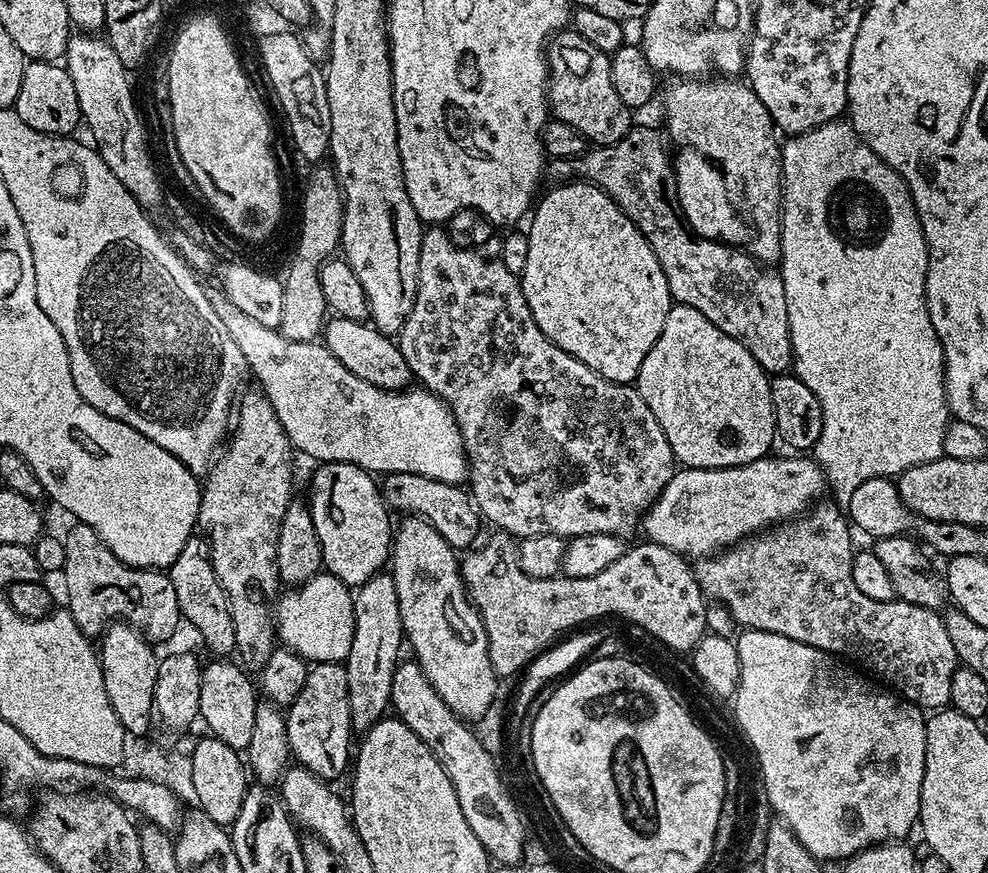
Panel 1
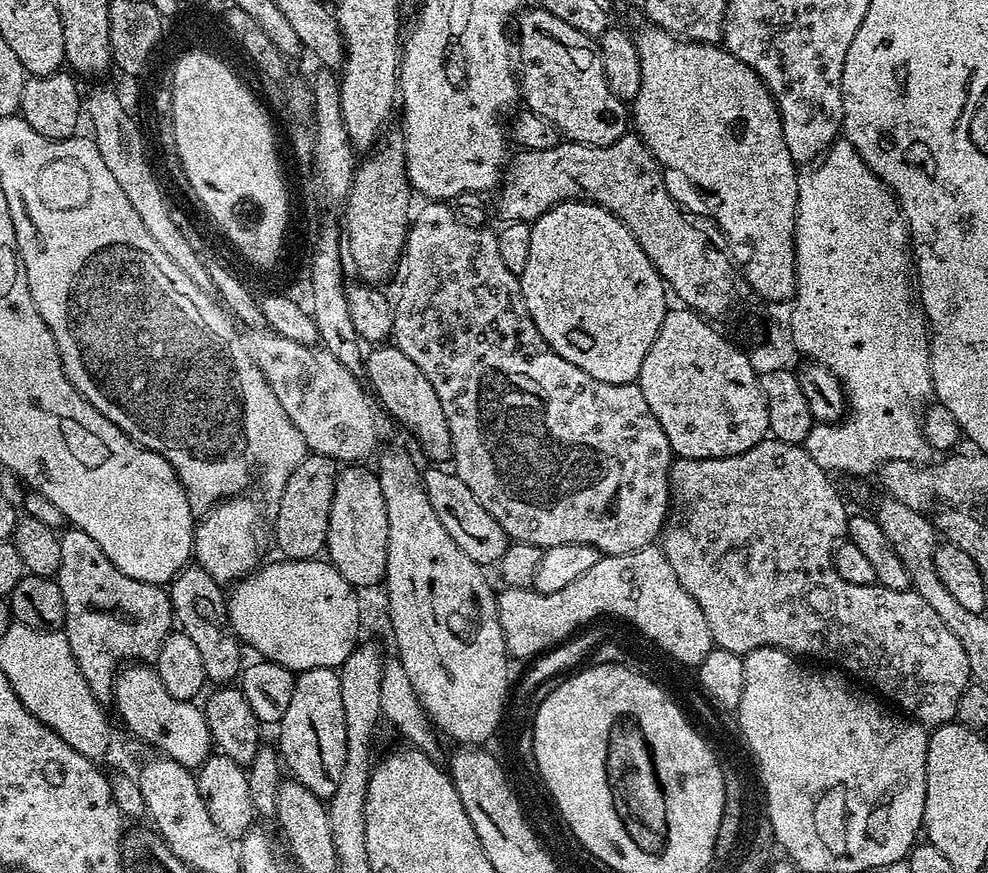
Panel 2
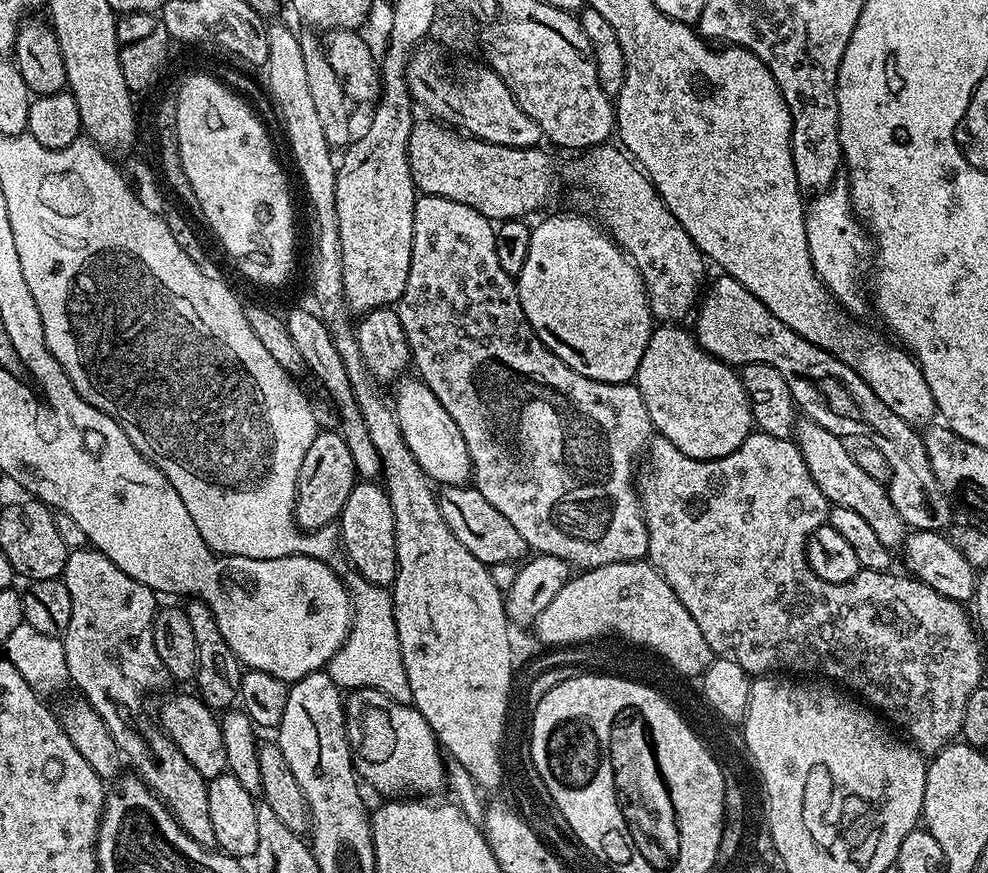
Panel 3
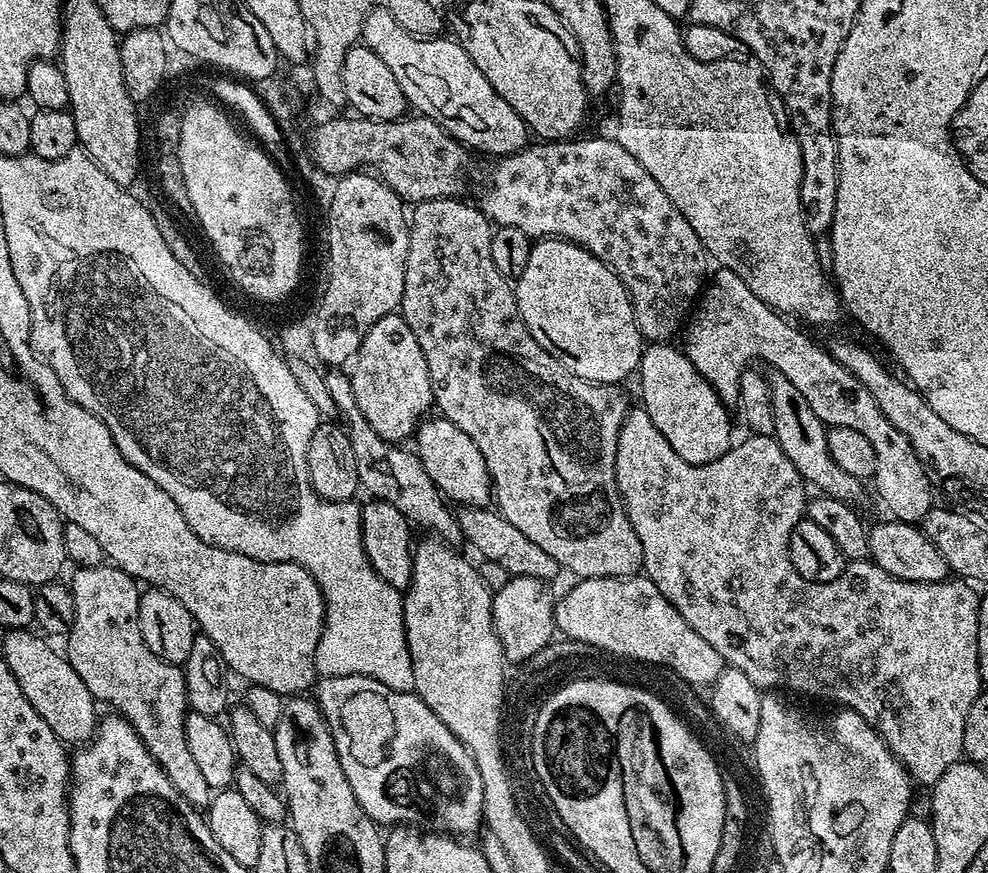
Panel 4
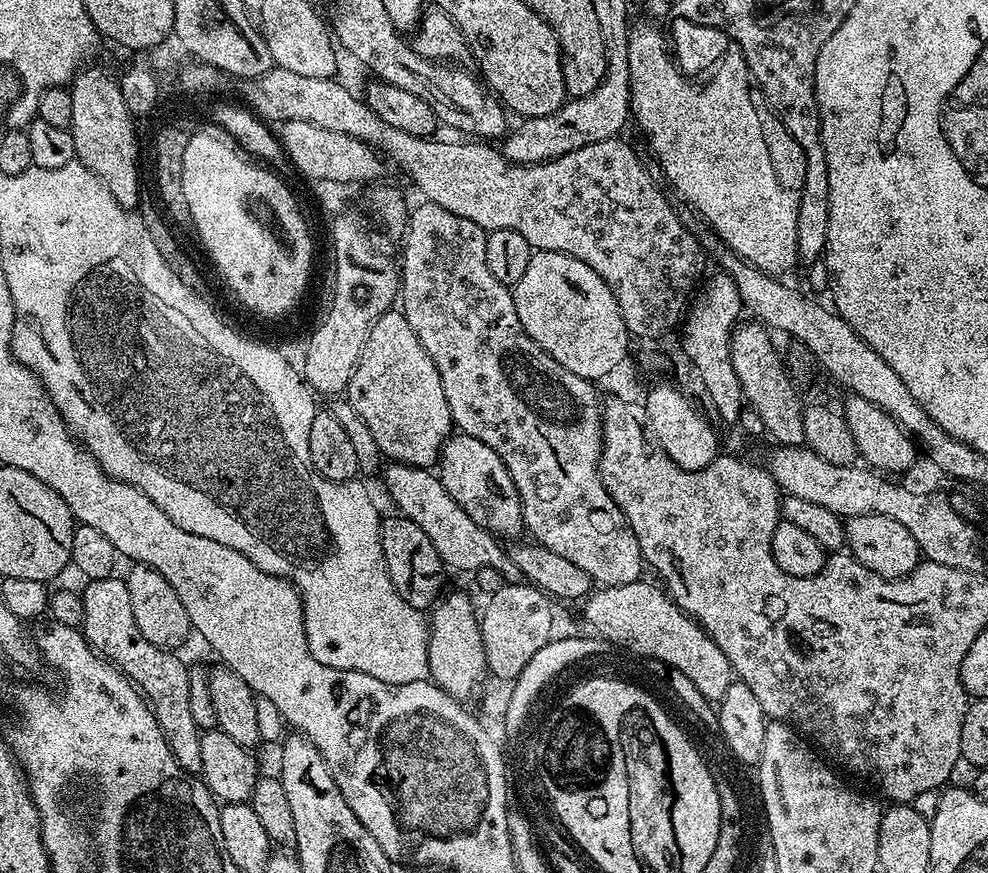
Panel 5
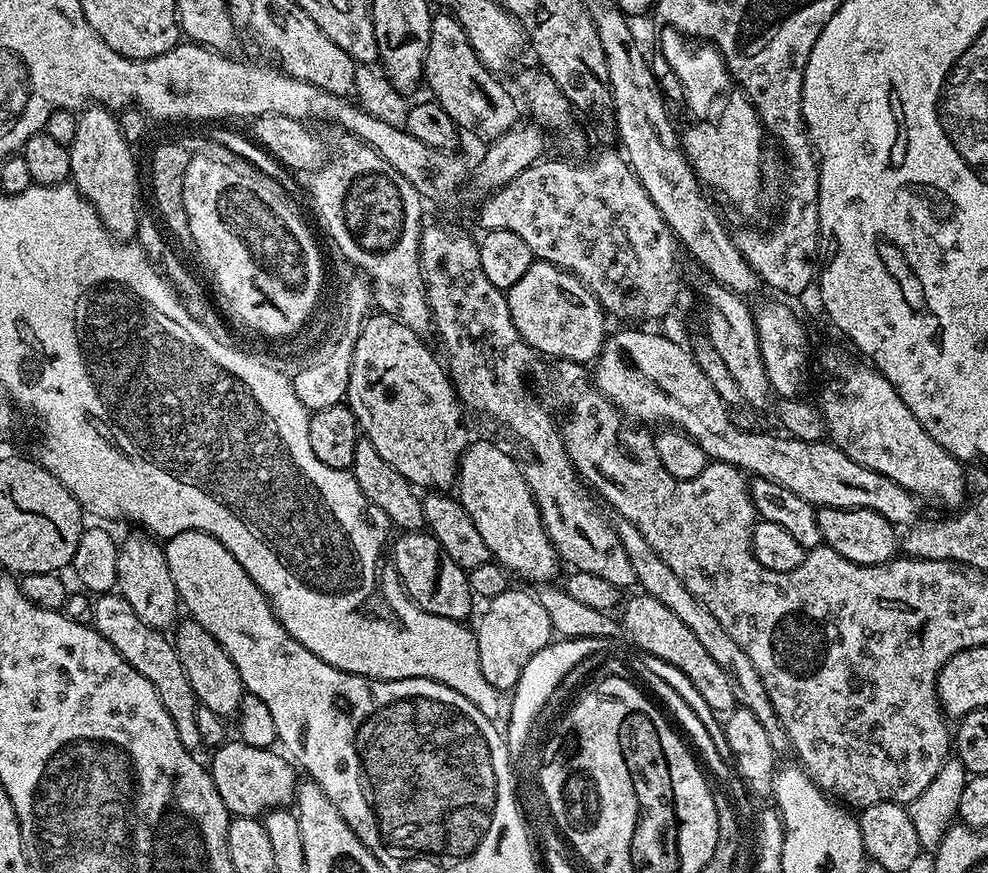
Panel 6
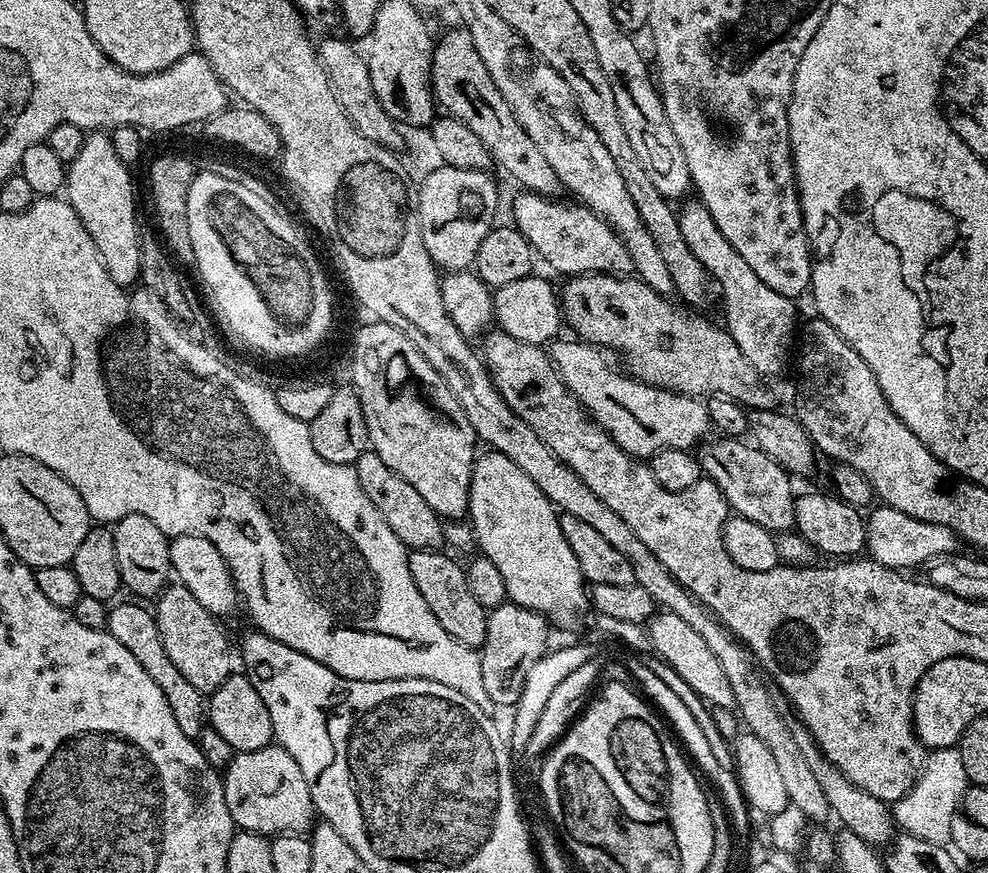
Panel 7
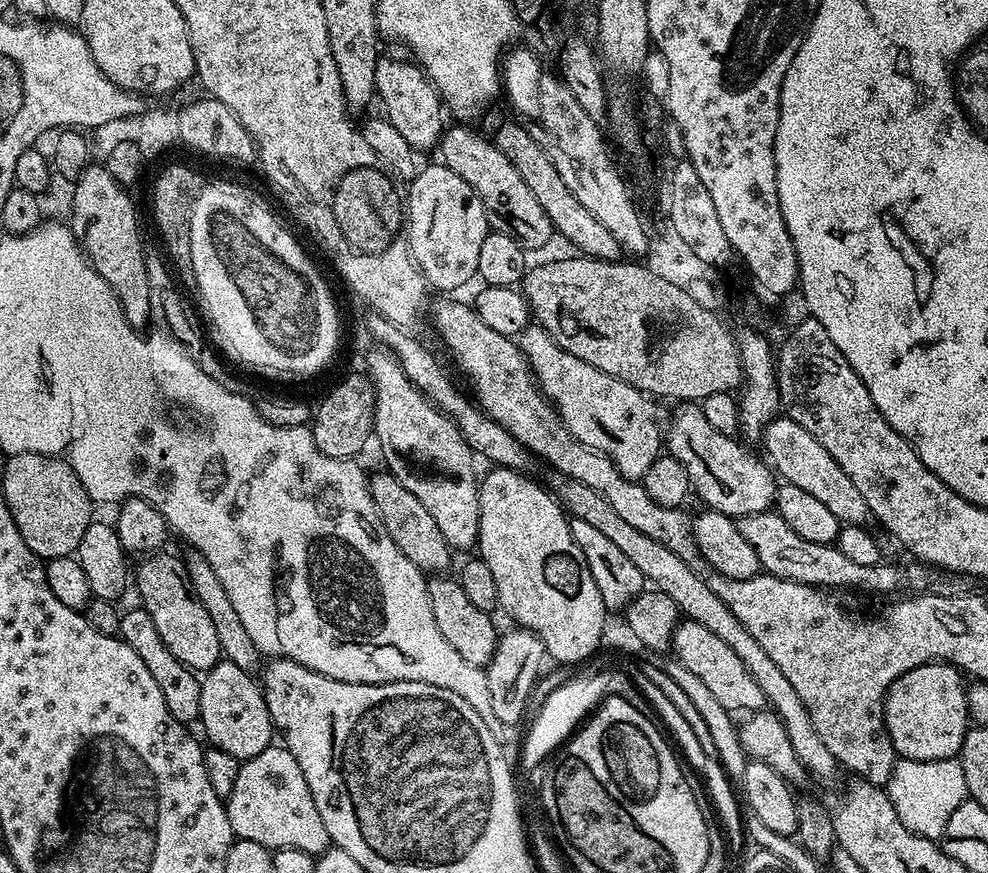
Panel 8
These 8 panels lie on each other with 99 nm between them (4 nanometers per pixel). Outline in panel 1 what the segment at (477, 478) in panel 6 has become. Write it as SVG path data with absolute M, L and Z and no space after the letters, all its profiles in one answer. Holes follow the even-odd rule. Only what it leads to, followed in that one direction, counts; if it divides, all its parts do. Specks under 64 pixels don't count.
M336 316L325 323L322 329L322 343L332 351L334 358L338 358L338 362L342 362L342 366L346 366L346 370L358 374L358 378L374 386L398 392L413 383L412 371L406 358L402 358L399 343L393 337L385 336L371 323Z

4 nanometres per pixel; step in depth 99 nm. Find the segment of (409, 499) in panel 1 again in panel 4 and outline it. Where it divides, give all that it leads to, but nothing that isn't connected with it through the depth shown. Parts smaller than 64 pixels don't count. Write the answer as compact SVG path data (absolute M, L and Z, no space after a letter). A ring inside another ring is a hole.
M464 506L456 512L456 521L460 523L461 535L481 552L479 555L490 562L498 562L498 566L508 571L509 577L529 576L552 582L556 572L558 573L554 558L550 558L550 554L546 554L542 546L530 542L530 538L526 538L526 534L522 534L518 526L510 526L510 522L505 516L500 515L499 511L488 506L483 508Z

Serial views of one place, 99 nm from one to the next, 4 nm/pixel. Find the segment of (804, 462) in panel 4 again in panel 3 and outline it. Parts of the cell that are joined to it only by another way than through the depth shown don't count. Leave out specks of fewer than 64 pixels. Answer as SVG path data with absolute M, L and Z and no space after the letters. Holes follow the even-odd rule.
M807 418L797 419L794 439L806 462L806 470L810 470L810 478L818 482L818 490L822 490L829 505L846 510L858 510L858 515L870 522L882 546L889 550L899 549L904 543L906 526L898 510L894 510L894 502L890 502L888 489L881 481L870 478L870 474L866 474L862 466L858 466L855 455L850 448L848 452L847 446L844 445L847 443L830 430L818 426L818 422Z

